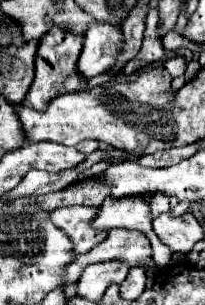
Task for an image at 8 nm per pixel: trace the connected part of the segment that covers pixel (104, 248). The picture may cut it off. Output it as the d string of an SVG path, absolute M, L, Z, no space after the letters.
M125 229L109 231L109 237L103 243L99 243L89 253L79 255L73 263L65 267L65 277L67 277L65 285L77 283L77 279L81 277L81 271L87 265L103 263L103 261L123 261L129 265L153 263L149 239L141 231L125 231Z

